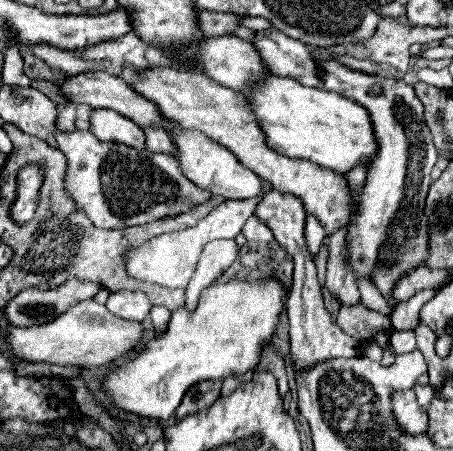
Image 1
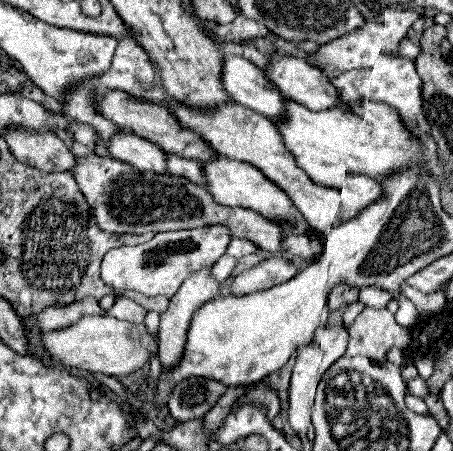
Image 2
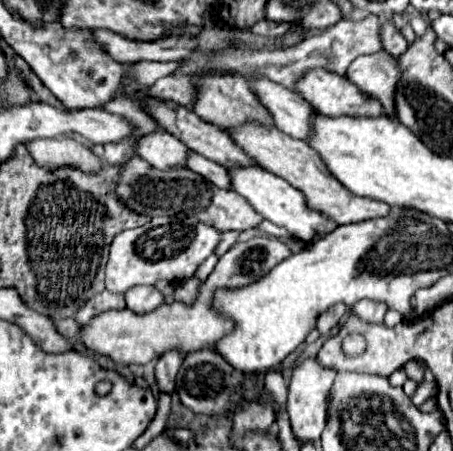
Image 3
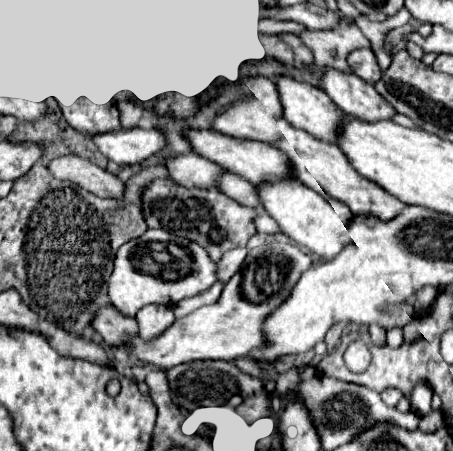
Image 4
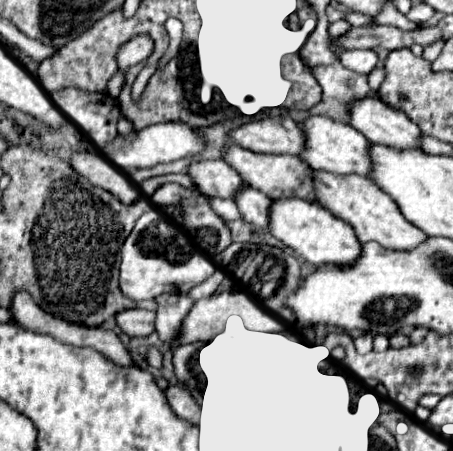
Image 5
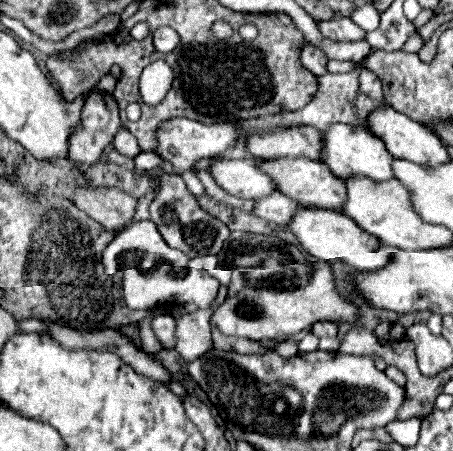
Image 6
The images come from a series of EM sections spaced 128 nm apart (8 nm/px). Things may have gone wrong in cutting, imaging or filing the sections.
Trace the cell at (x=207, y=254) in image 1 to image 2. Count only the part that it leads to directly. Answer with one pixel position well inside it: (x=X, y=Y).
(x=199, y=287)

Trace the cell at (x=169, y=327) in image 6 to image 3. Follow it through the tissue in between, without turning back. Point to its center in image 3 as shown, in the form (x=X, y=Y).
(x=106, y=301)

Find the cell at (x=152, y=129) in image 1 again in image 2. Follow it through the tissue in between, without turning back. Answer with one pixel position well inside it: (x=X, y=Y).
(x=184, y=167)

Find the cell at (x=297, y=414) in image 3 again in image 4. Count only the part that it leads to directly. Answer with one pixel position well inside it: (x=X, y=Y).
(x=301, y=441)

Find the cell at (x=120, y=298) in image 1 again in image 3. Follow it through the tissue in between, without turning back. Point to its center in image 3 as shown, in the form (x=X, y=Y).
(x=142, y=300)

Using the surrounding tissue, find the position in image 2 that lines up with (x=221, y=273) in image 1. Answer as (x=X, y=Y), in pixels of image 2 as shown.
(x=210, y=287)

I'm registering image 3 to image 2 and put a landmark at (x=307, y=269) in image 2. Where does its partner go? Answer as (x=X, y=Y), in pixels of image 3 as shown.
(x=300, y=255)

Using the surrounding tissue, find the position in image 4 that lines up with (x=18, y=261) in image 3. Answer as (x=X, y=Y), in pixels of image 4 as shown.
(x=15, y=261)

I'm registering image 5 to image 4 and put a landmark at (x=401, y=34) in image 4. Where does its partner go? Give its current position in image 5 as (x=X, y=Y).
(x=404, y=35)

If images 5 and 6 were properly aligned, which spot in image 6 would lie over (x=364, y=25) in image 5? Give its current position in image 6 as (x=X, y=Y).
(x=359, y=21)

